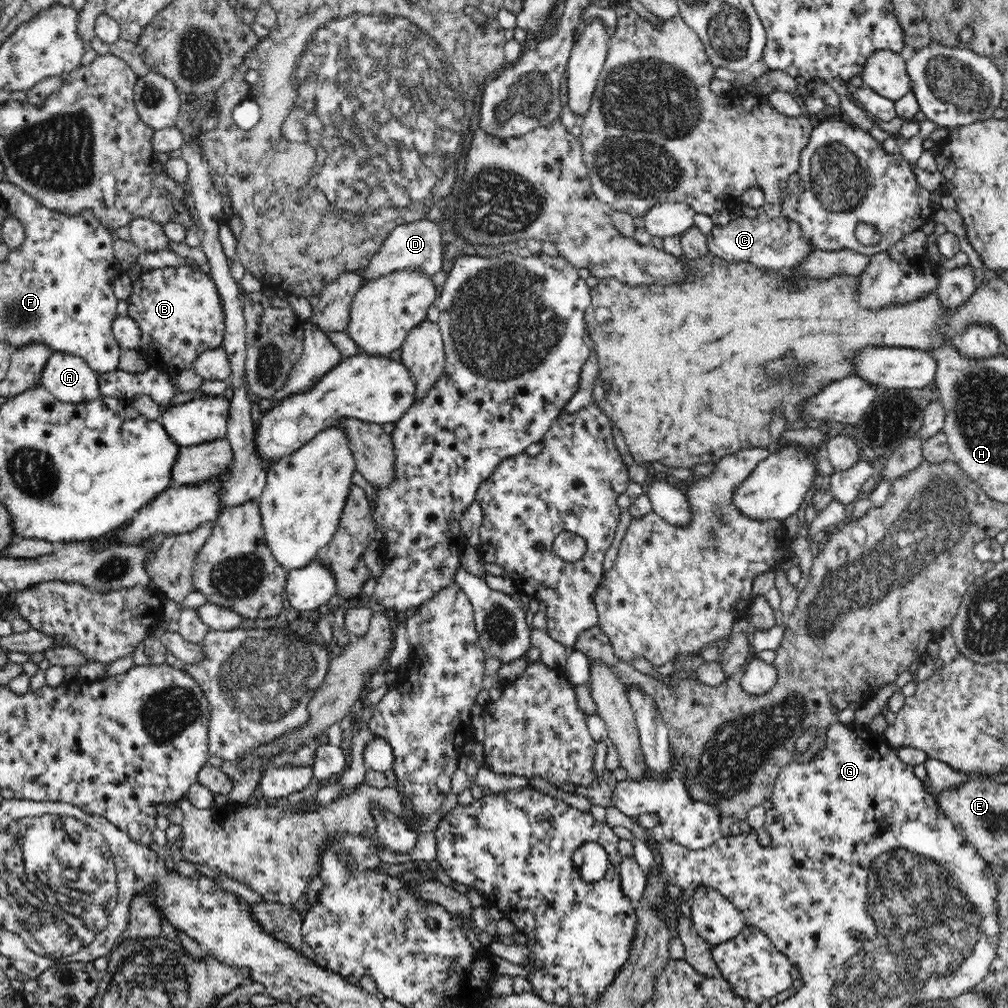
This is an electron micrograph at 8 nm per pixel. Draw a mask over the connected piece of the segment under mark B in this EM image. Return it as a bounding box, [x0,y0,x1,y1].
[127,263,225,376]

